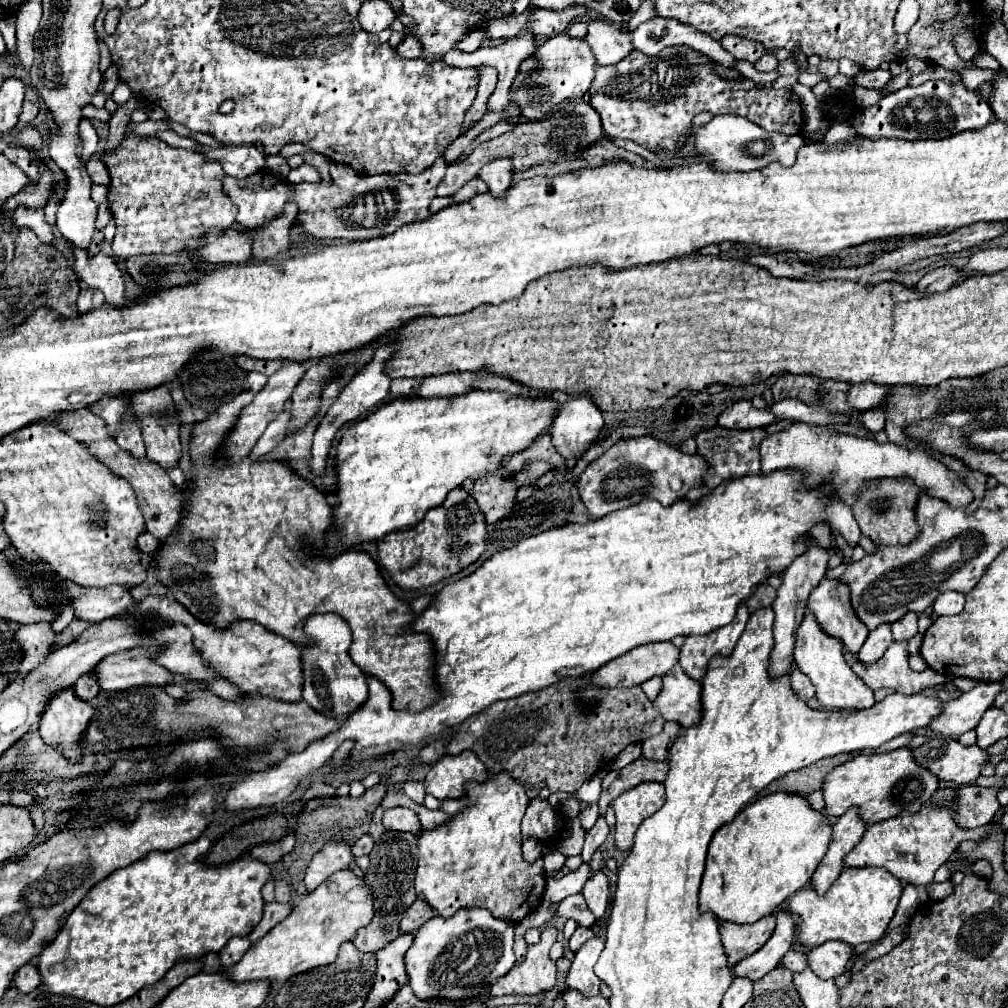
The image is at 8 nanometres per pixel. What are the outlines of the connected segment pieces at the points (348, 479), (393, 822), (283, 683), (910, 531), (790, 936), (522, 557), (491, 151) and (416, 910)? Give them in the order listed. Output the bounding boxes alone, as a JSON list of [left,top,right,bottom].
[[326,390,560,552],[384,806,420,834],[138,596,304,702],[852,478,920,546],[732,912,794,982],[226,470,840,814],[438,102,602,196],[400,898,436,934]]

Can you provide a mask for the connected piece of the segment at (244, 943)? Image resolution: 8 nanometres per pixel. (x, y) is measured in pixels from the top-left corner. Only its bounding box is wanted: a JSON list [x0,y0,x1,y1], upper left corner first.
[220,936,250,968]

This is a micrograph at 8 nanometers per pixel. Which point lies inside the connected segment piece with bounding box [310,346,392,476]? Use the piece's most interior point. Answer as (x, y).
(371, 385)

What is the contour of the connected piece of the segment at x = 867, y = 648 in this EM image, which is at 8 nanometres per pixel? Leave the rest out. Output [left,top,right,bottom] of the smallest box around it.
[858,624,892,662]

